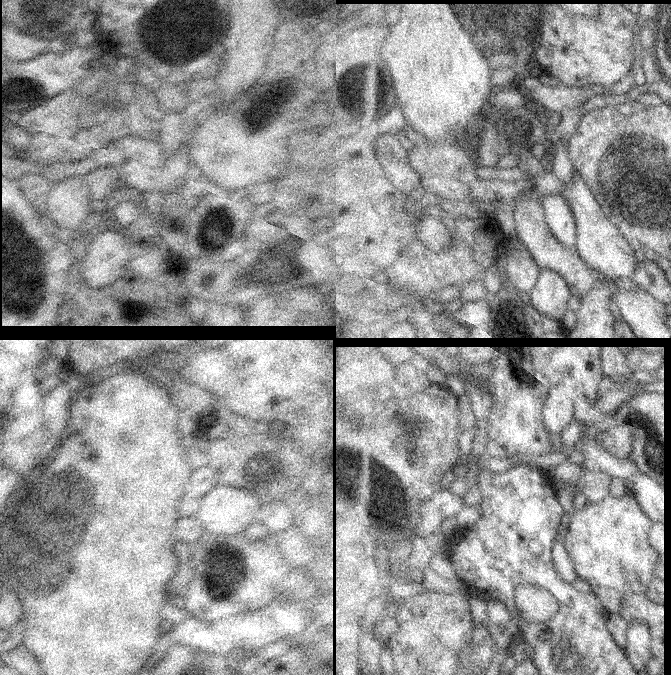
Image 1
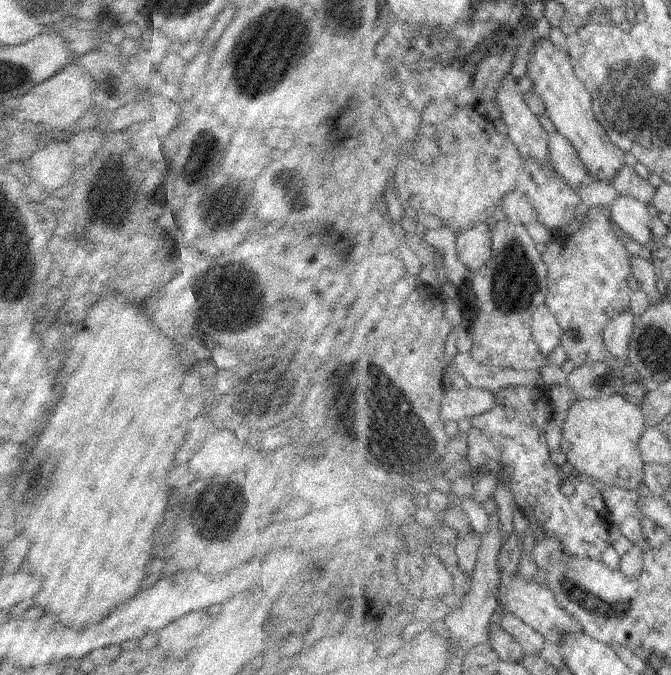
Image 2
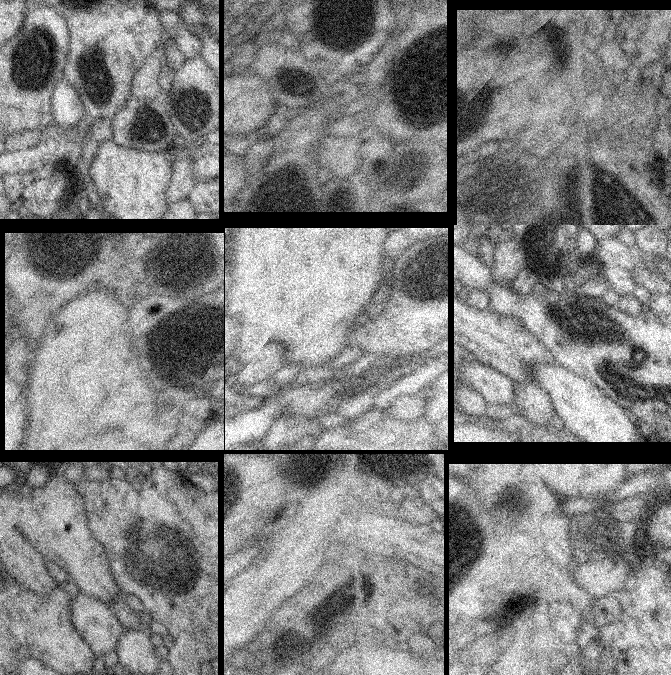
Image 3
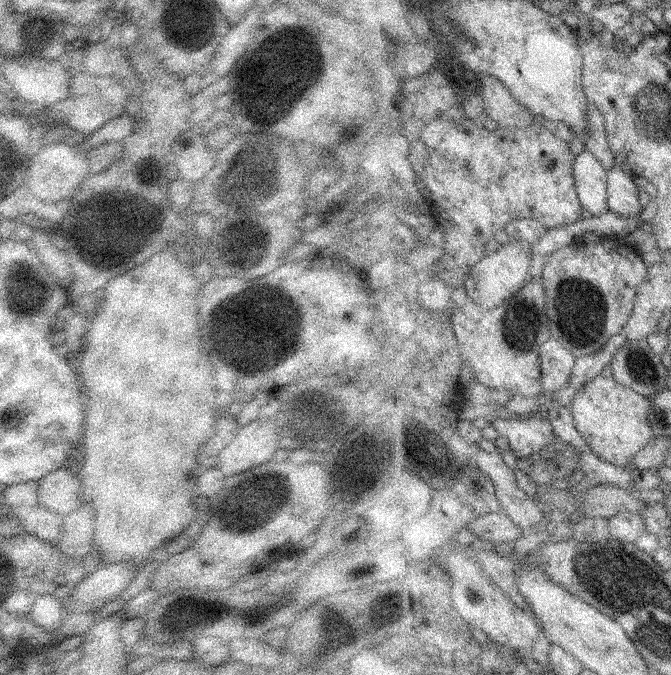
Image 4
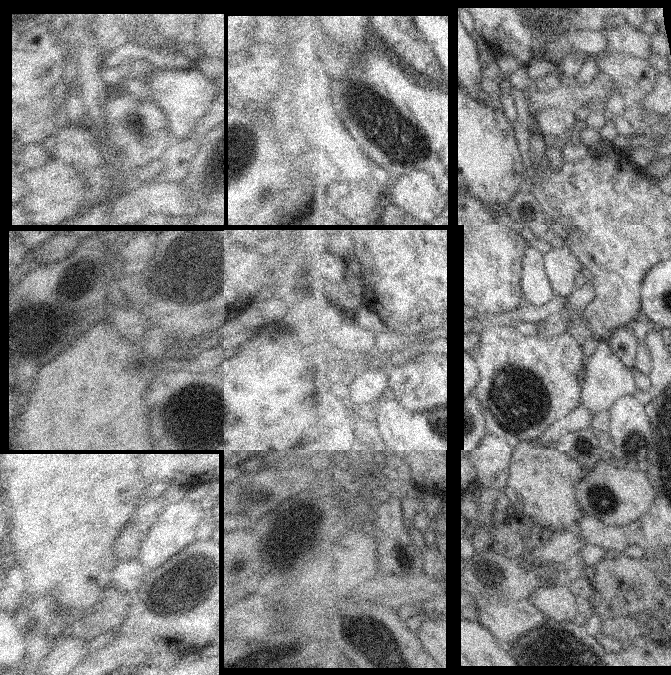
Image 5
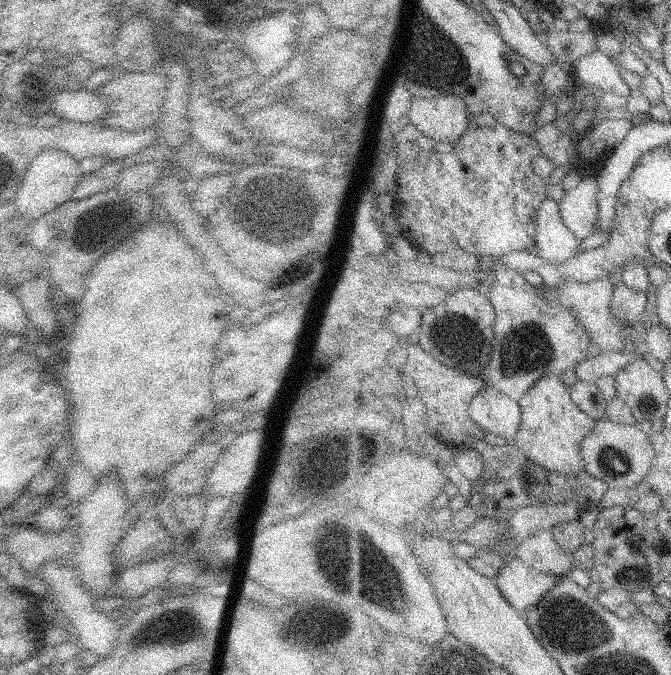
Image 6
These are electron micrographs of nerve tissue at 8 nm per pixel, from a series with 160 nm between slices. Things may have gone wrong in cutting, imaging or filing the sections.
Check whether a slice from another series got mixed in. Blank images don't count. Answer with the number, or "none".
none

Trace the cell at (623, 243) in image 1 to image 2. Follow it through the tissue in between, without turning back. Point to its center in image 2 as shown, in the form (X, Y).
(571, 106)

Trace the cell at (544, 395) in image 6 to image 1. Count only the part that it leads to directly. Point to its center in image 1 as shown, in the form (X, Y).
(608, 541)

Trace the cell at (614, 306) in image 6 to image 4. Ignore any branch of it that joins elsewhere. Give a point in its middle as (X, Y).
(662, 292)

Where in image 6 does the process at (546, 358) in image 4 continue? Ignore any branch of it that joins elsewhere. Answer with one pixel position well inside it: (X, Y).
(496, 412)

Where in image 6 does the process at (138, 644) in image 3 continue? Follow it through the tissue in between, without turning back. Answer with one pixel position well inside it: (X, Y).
(580, 207)

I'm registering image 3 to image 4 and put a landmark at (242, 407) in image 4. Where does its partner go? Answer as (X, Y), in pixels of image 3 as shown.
(203, 397)

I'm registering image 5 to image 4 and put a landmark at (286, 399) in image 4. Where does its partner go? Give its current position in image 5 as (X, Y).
(213, 491)

